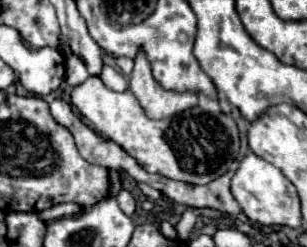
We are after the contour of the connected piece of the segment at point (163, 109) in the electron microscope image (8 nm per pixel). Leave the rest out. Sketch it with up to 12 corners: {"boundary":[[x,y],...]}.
{"boundary":[[145,52],[135,56],[129,90],[153,120],[193,108],[199,94],[173,92],[153,78]]}

